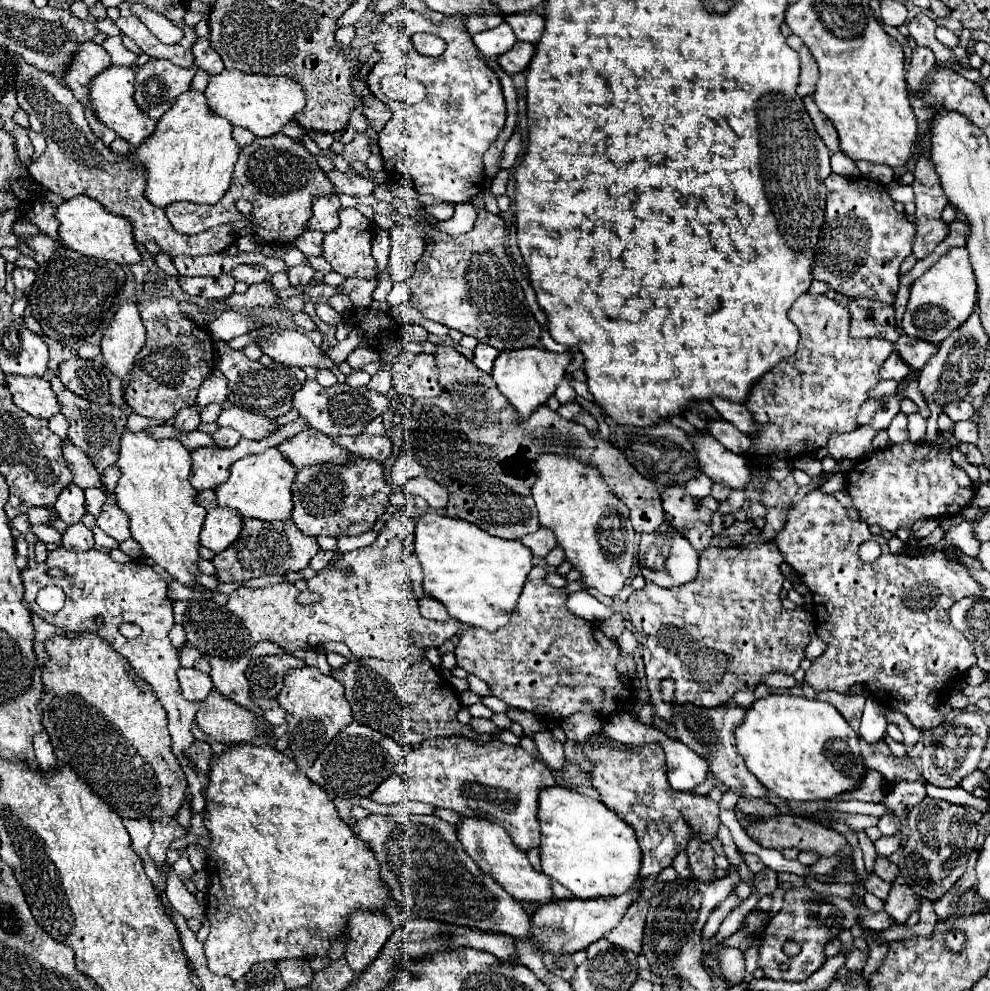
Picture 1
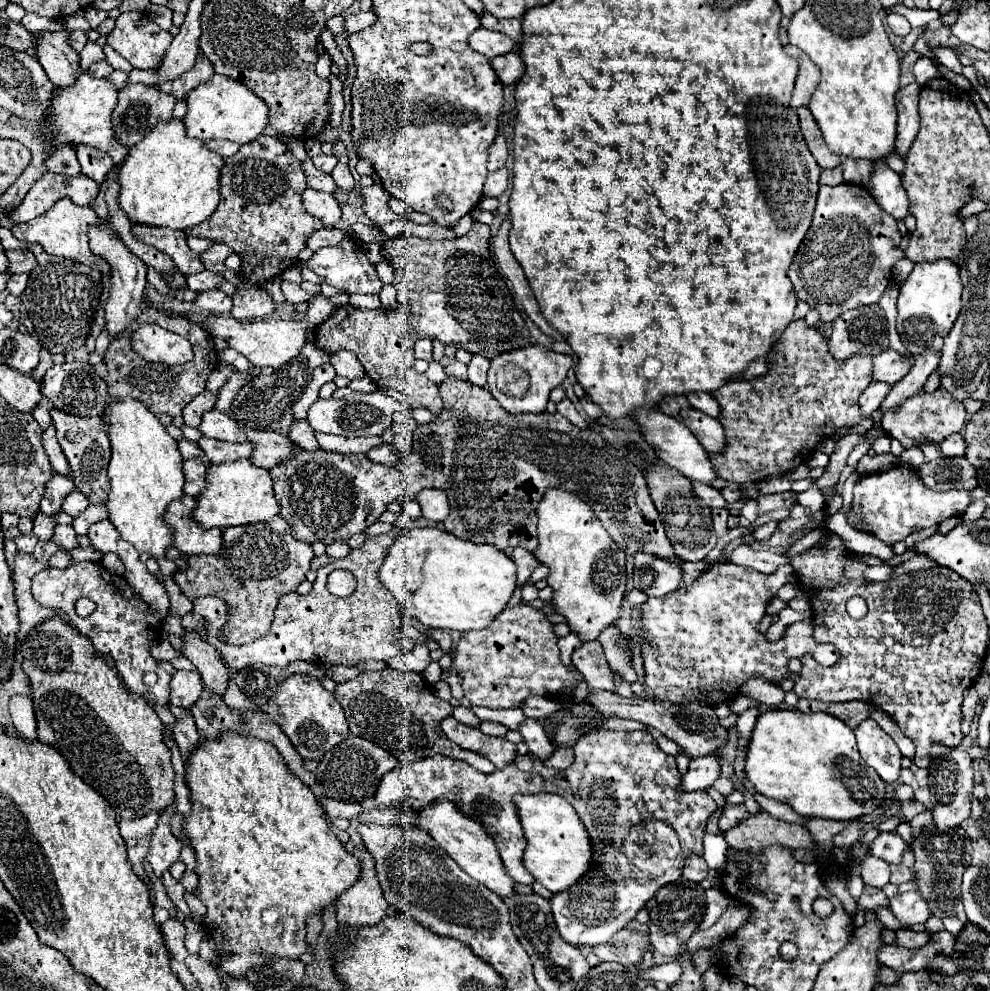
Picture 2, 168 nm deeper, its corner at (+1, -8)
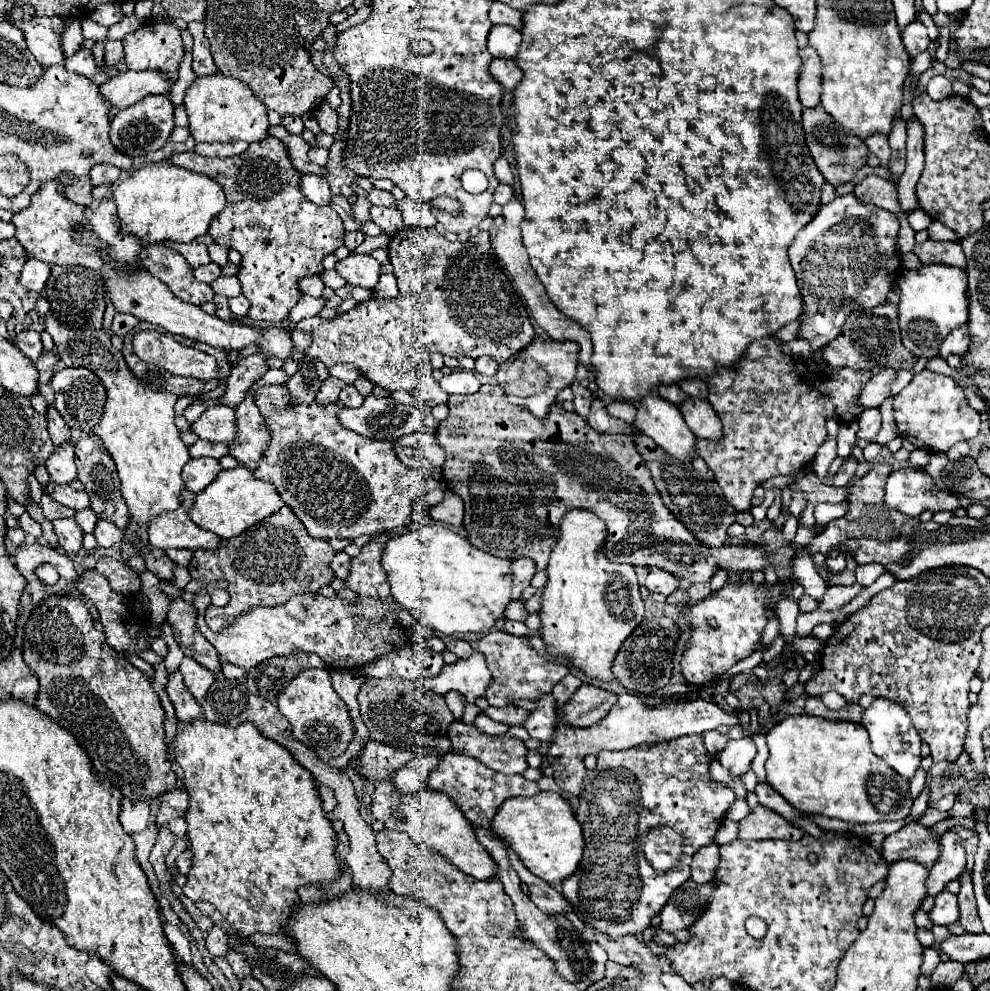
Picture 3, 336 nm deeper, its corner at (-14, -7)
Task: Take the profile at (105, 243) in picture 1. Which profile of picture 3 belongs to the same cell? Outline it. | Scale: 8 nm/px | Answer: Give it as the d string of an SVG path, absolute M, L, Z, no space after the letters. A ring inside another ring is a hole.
M44 181L40 189L32 195L30 207L14 213L12 223L16 225L16 241L24 247L26 255L44 259L52 265L62 265L62 267L88 267L88 269L100 269L100 255L96 255L94 247L80 247L72 239L72 223L86 223L88 221L88 209L82 205L72 203L64 191L62 185L56 181Z

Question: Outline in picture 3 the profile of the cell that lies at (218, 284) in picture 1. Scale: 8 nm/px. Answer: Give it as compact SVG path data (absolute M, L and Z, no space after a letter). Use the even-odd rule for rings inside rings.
M238 295L238 297L228 299L228 307L230 307L230 311L232 311L234 315L244 317L244 315L248 313L248 309L250 309L250 301L248 301L244 295Z

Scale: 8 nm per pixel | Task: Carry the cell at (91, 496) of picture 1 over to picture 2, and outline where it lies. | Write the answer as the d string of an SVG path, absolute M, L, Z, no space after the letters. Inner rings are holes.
M75 490L75 492L71 492L71 494L65 498L63 512L71 514L73 518L77 518L79 514L83 514L83 512L85 512L85 508L87 508L87 506L89 506L89 500L87 500L87 496Z

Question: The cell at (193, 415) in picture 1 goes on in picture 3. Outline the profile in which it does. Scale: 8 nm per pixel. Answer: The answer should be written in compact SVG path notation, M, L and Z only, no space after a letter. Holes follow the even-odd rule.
M258 351L246 359L242 359L238 365L234 365L230 379L228 379L228 391L224 397L220 397L220 401L224 405L236 409L238 403L244 399L246 391L250 389L250 385L254 383L254 379L260 379L268 371L266 359L268 359L268 355Z

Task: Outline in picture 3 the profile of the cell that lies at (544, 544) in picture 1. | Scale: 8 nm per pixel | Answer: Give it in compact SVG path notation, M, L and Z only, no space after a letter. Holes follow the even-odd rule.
M514 559L512 561L512 601L520 599L522 589L530 585L532 575L536 573L536 565L532 559Z

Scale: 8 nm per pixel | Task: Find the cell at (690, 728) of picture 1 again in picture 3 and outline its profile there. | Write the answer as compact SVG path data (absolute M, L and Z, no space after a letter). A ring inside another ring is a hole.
M582 685L570 701L558 709L558 719L568 727L590 727L608 715L608 711L616 705L616 695L612 691Z

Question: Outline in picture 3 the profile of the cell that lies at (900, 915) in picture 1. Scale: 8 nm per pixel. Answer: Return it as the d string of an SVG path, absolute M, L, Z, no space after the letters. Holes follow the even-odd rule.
M944 891L944 895L938 895L936 897L936 905L930 913L930 919L936 923L936 925L952 925L956 923L960 917L960 909L958 909L958 897Z

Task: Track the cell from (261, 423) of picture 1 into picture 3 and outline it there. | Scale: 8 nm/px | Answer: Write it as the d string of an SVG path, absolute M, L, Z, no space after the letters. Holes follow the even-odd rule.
M210 405L200 419L190 423L190 429L198 435L198 439L206 441L224 441L232 439L236 435L236 425L234 425L234 409L226 405Z

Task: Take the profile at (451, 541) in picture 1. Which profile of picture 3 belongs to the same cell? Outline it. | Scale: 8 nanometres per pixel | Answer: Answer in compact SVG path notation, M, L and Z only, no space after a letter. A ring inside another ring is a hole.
M440 523L388 539L380 563L388 575L394 601L406 607L416 621L446 635L486 633L510 603L512 561L476 549Z

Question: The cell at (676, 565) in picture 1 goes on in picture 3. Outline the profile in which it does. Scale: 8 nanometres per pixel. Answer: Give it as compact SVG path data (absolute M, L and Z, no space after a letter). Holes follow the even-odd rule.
M650 569L650 575L646 577L646 589L650 593L662 593L662 595L670 595L678 589L680 579L676 579L674 575L668 575L660 569Z

